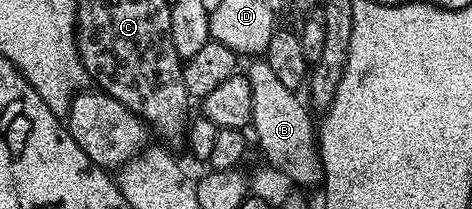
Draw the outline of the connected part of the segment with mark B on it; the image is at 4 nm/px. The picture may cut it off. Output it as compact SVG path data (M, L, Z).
M253 59L248 62L247 76L251 85L251 111L253 120L251 130L257 136L257 145L265 156L264 164L277 168L291 179L294 186L317 185L323 181L321 159L318 146L315 144L315 127L311 125L310 110L297 98L294 90L283 87L279 79L275 79L275 71L271 71L264 59Z

